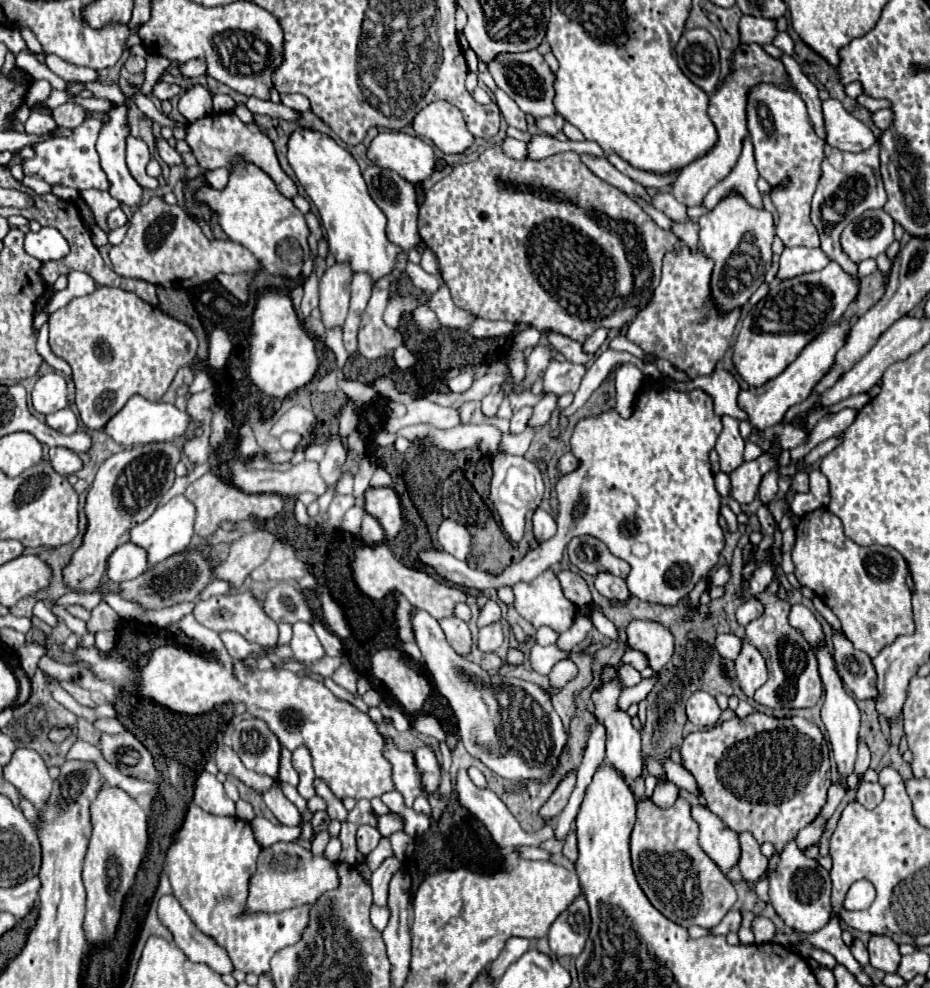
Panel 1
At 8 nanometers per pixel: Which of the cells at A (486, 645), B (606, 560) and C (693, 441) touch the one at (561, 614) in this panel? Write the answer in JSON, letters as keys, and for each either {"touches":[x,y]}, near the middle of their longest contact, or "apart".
{"A":"apart","B":"apart","C":{"touches":[533,578]}}

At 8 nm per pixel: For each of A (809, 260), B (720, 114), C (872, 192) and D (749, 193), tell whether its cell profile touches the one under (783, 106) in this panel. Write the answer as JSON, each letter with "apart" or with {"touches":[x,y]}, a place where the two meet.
{"A":{"touches":[802,246]},"B":{"touches":[746,99]},"C":{"touches":[814,193]},"D":{"touches":[754,155]}}

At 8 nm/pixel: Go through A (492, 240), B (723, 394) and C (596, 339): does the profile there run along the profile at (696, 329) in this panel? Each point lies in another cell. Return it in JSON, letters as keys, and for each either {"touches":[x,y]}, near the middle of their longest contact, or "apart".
{"A":{"touches":[657,284]},"B":{"touches":[704,375]},"C":"apart"}

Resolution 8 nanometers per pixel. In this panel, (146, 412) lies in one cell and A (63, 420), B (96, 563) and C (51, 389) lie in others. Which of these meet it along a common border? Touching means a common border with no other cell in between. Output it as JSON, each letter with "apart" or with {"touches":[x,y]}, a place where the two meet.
{"A":"apart","B":{"touches":[149,443]},"C":"apart"}

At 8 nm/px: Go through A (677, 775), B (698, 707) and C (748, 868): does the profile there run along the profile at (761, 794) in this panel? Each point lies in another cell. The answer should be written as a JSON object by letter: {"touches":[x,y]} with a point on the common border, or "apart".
{"A":{"touches":[693,778]},"B":{"touches":[711,726]},"C":{"touches":[751,835]}}

